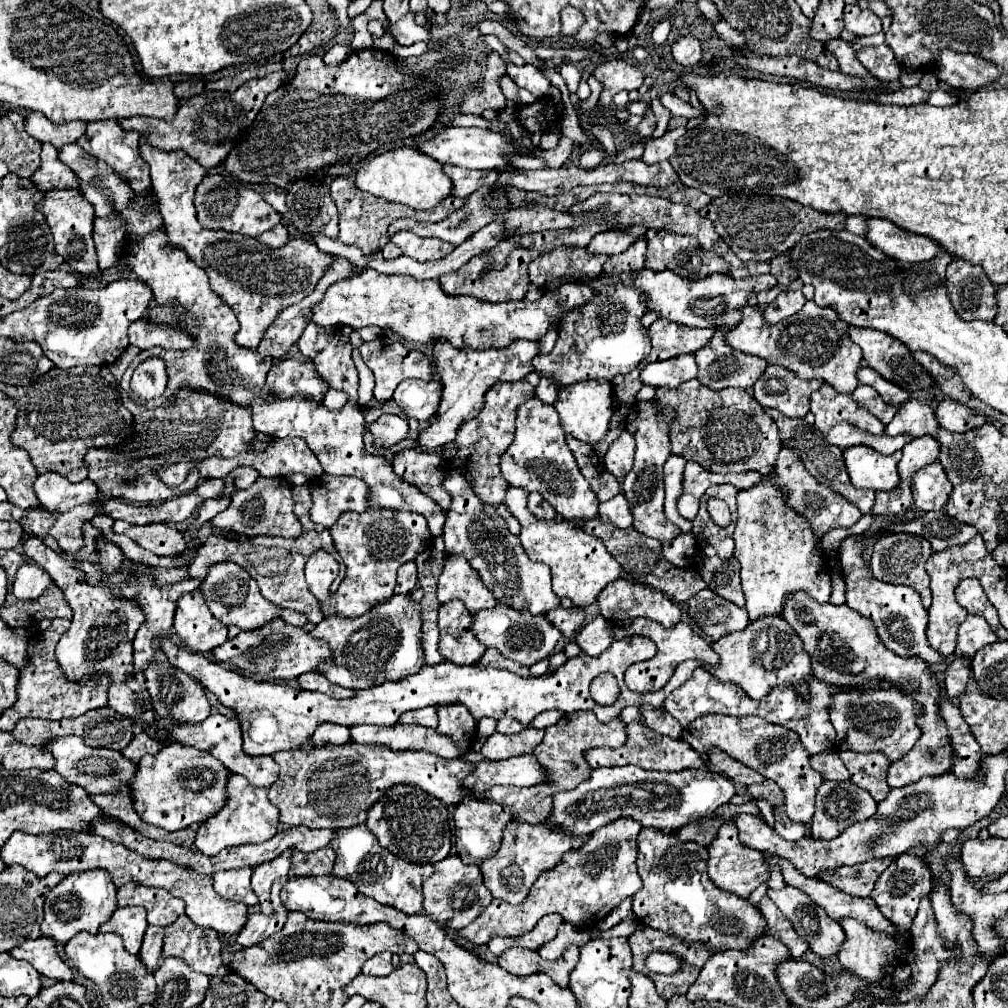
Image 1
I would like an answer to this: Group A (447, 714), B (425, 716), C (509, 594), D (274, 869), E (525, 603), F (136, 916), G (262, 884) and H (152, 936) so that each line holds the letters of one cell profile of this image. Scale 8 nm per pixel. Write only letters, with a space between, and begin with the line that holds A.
A
B
C E
D G
F
H

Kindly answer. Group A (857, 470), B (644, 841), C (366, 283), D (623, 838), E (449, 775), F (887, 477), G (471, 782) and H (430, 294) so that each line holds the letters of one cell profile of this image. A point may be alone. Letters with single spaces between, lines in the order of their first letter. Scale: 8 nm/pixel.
A F
B
C H
D
E
G

